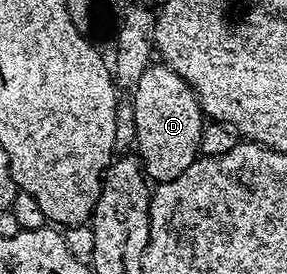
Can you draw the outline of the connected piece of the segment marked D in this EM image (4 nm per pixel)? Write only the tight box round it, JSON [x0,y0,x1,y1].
[133,61,205,184]

